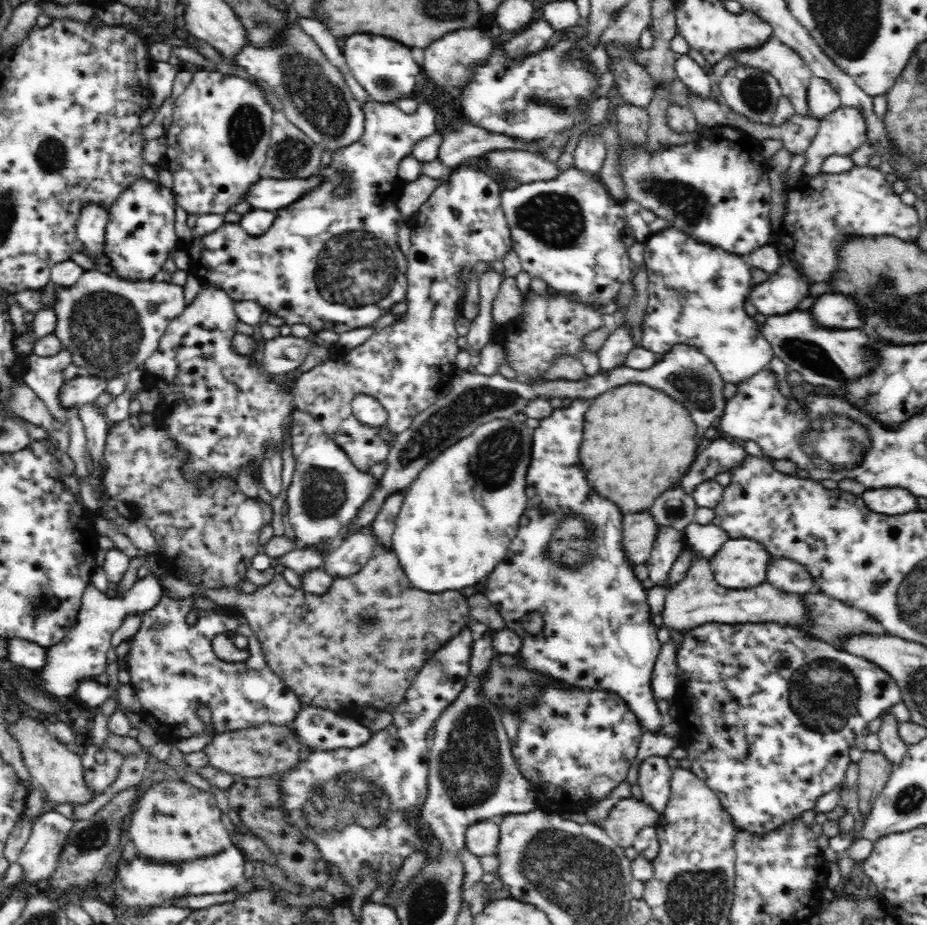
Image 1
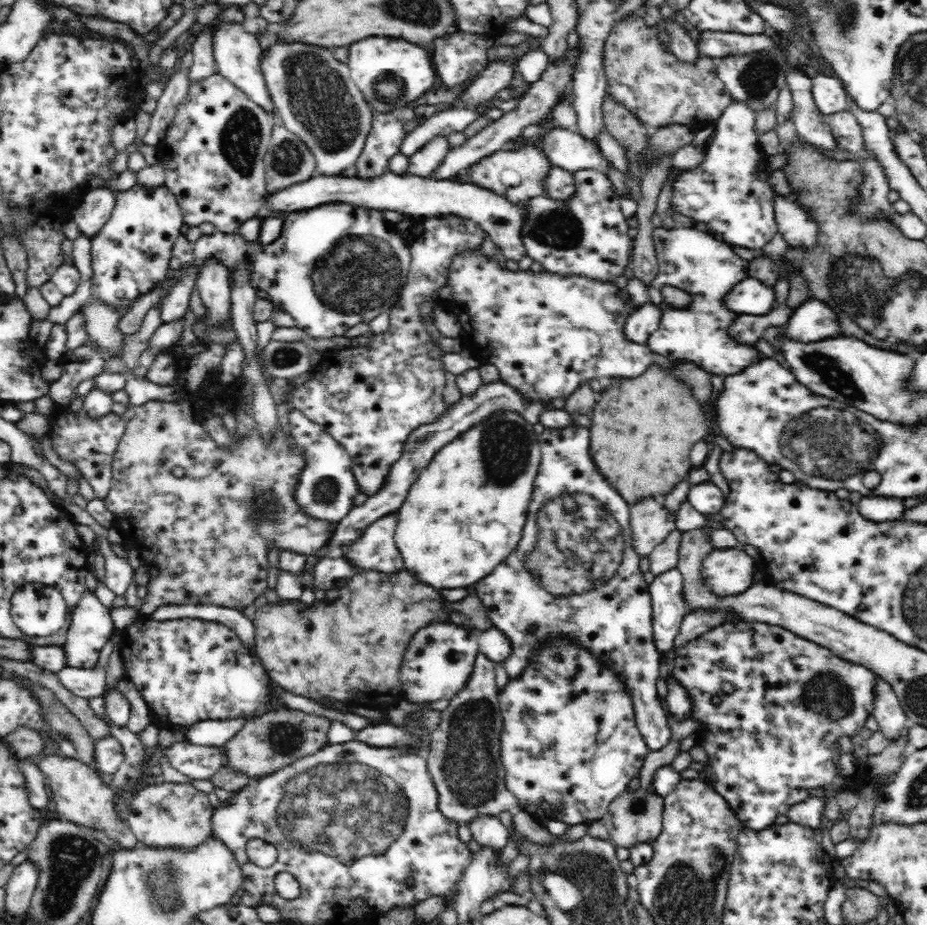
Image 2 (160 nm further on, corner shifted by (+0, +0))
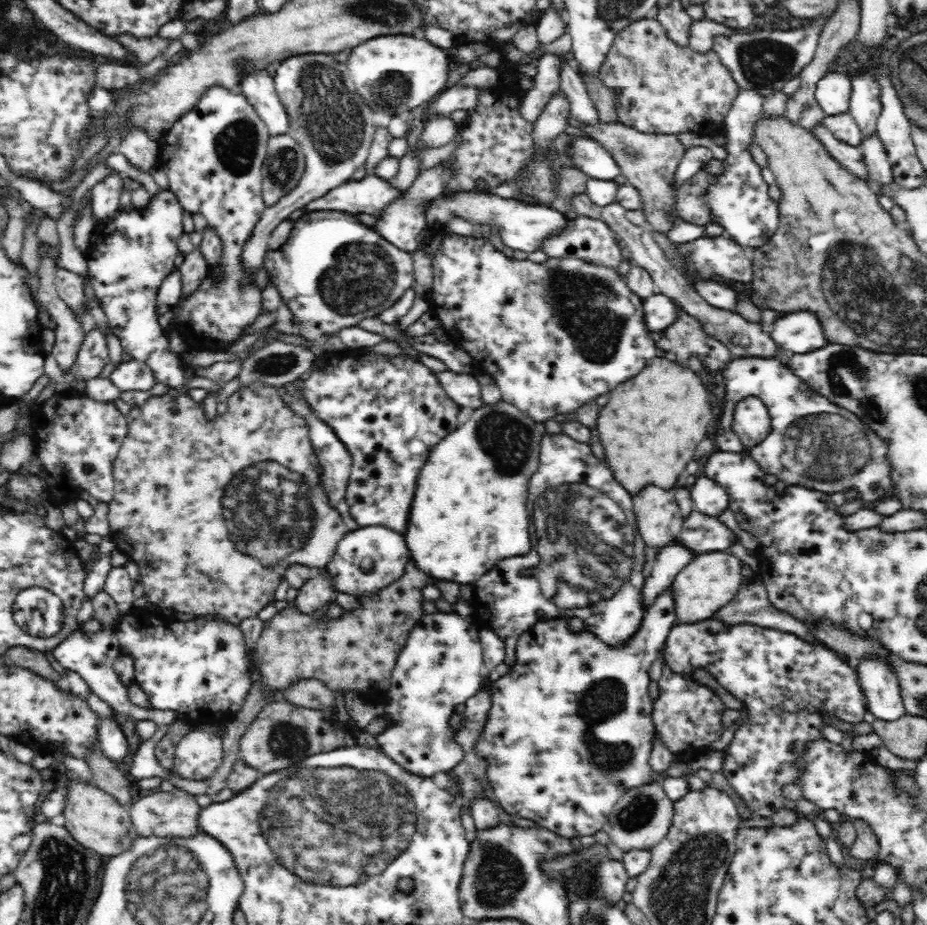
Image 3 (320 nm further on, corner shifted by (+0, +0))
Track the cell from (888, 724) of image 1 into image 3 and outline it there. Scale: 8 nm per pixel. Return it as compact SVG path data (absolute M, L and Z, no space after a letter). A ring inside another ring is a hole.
M874 656L866 657L856 661L854 666L868 709L875 718L897 721L907 713L898 677L886 660L875 660Z

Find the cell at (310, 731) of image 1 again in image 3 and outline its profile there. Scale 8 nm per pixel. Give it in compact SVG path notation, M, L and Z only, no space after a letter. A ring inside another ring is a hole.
M456 611L424 613L410 631L406 644L398 655L391 674L390 690L387 692L389 702L385 704L385 712L390 715L390 725L375 737L382 751L412 774L441 779L442 772L450 771L463 761L463 749L455 740L449 720L456 707L475 696L485 682L483 650L478 628L474 622L470 622Z

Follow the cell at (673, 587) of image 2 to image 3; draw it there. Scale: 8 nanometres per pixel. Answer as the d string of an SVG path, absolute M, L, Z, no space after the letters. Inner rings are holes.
M670 586L661 595L658 595L654 604L645 611L645 617L642 619L637 632L624 645L618 645L616 648L604 644L591 632L572 632L568 628L568 622L560 620L560 618L537 622L518 636L514 664L510 666L505 675L497 676L488 686L491 694L491 706L485 730L481 733L481 738L476 744L476 753L486 759L488 763L488 786L490 786L491 797L501 810L508 814L518 814L522 818L528 818L538 826L569 839L594 836L596 832L603 830L607 816L627 790L638 788L638 786L656 780L649 763L651 750L654 748L653 740L655 739L655 726L650 714L653 709L653 699L648 690L651 681L649 670L654 660L662 656L670 629L677 624L678 618L674 617L677 614L677 609L673 604L672 586Z

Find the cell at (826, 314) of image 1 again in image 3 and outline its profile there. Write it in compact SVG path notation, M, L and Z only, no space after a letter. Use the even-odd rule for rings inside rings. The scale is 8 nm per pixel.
M813 311L785 313L773 322L769 335L780 348L796 354L806 354L827 345L821 321Z

